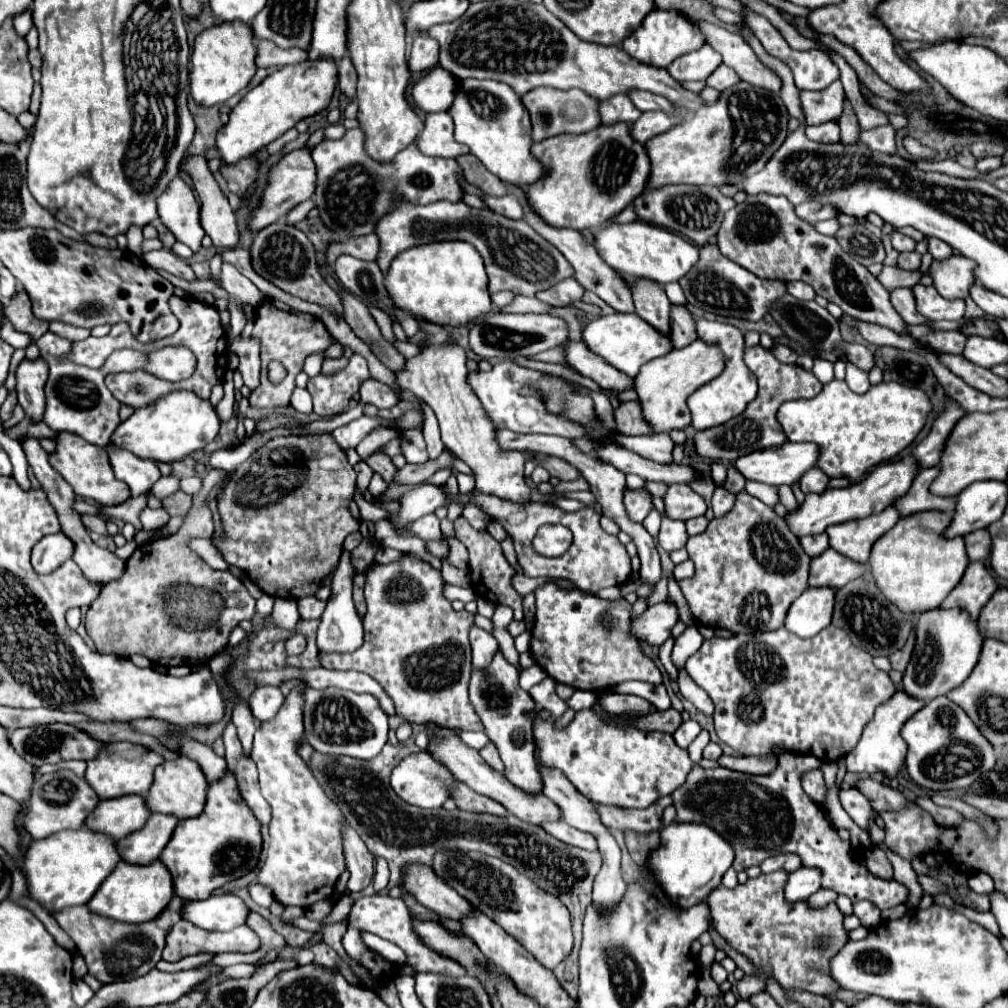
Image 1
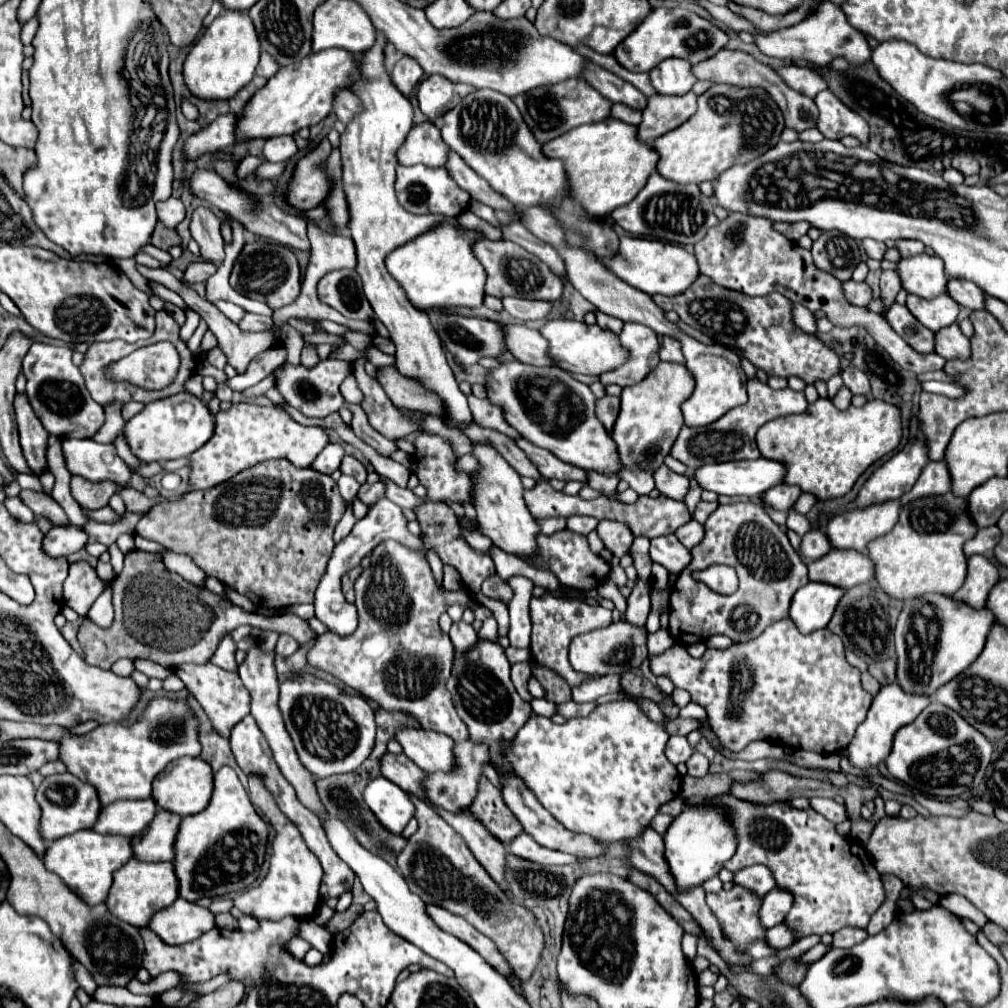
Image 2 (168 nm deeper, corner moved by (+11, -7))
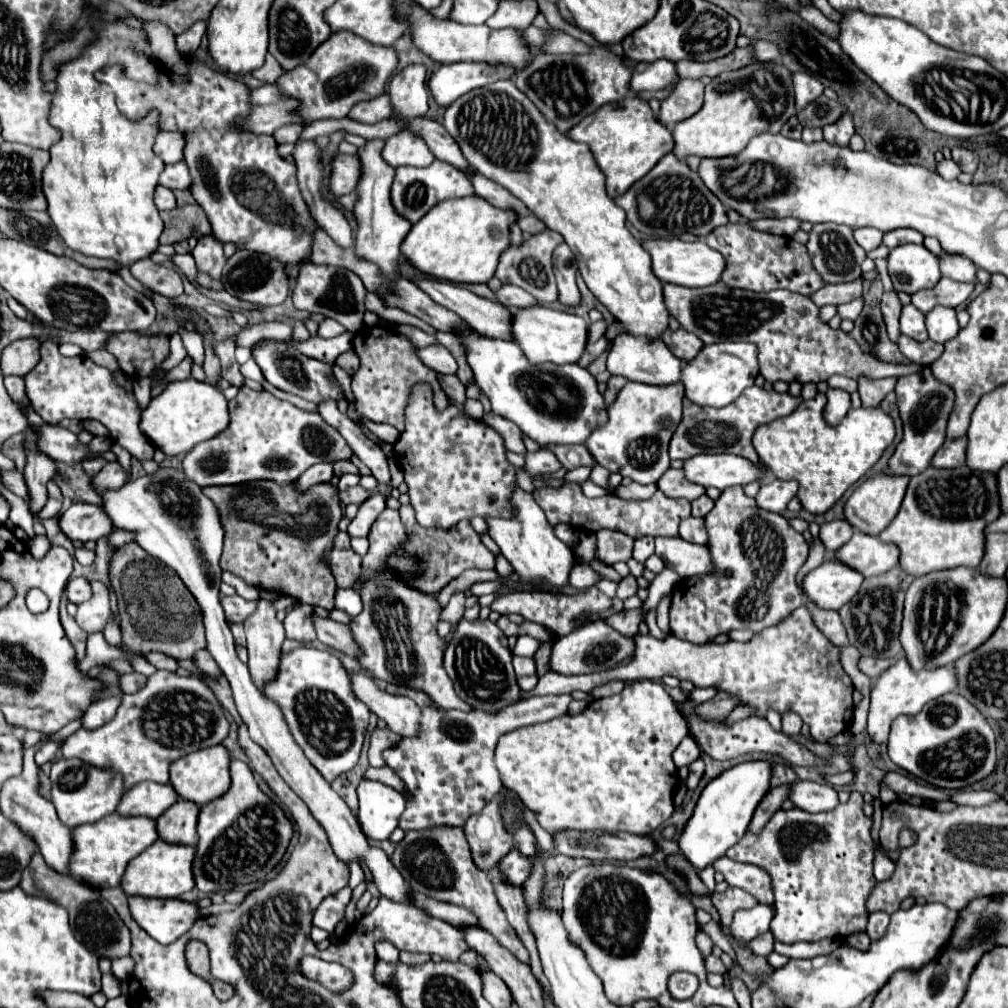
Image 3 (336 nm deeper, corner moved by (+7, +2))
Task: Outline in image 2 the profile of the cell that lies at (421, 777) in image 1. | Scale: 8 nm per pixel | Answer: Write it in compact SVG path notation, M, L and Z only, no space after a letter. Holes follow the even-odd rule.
M378 777L370 781L364 789L364 799L380 823L392 833L402 833L414 817L414 803L410 795L388 779Z

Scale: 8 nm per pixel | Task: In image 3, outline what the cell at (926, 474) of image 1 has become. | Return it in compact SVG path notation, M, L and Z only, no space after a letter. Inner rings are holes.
M966 436L958 440L946 440L932 458L934 468L958 468L964 462L966 462Z

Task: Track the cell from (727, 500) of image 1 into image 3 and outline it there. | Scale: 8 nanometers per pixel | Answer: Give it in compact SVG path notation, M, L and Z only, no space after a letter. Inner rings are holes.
M704 494L704 496L700 496L698 500L692 502L692 516L702 516L704 518L712 508L714 508L714 502Z

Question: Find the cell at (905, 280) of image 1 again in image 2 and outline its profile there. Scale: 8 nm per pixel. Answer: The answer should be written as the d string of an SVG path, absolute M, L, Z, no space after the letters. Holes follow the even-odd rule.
M846 281L844 283L844 293L846 293L846 297L848 297L848 301L850 303L854 303L854 305L868 305L870 301L872 301L872 289L870 289L870 285L868 283L856 283L856 281Z

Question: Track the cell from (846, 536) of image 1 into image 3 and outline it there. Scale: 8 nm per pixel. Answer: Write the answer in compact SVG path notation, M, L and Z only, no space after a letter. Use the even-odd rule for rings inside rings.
M874 474L870 478L866 478L848 498L846 506L844 506L844 514L846 520L860 532L870 534L870 536L878 536L898 514L898 508L902 504L906 486L910 482L910 476L894 476L894 474Z

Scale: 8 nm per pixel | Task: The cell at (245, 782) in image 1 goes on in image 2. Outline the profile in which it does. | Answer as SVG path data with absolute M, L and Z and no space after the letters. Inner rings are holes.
M212 663L182 665L182 667L176 669L176 673L186 683L186 687L194 693L194 697L198 699L198 703L202 705L202 709L210 717L212 727L224 739L230 739L232 727L250 713L250 693L246 691L246 687L242 687L242 679L238 679L238 673L230 673L230 671L220 669L220 667L212 665Z

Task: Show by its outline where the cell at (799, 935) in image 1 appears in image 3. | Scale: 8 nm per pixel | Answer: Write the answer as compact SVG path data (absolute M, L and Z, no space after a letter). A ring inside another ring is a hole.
M728 888L724 894L714 892L712 894L712 904L718 910L720 922L725 926L730 926L736 910L753 908L758 902L752 894L748 894L748 892L740 890L740 888Z

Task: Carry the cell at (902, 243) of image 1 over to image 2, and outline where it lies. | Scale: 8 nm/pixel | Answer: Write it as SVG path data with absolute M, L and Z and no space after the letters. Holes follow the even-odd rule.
M862 239L862 247L866 249L868 257L878 259L878 261L884 259L884 253L886 253L886 249L888 249L882 241L874 241L874 239Z

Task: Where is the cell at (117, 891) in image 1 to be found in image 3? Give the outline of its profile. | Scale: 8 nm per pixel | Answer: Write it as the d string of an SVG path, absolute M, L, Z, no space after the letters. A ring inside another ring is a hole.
M156 840L146 852L142 852L128 864L126 874L122 878L122 890L126 894L146 898L178 898L180 894L194 888L194 874L192 874L194 854L196 846L178 846L164 840Z

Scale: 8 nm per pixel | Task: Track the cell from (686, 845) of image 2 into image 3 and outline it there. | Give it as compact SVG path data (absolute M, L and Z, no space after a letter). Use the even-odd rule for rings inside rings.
M768 760L742 762L722 772L702 790L694 814L680 836L680 850L694 868L704 870L714 860L724 856L724 852L730 846L734 846L740 840L740 836L744 836L758 802L770 790L770 778L772 778L772 762Z

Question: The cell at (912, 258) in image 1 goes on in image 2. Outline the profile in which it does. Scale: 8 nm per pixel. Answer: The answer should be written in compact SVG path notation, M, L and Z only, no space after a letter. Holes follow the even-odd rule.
M882 271L880 289L882 289L882 299L884 299L886 309L894 303L894 297L896 297L896 293L900 291L900 287L902 287L902 283L900 283L896 271Z

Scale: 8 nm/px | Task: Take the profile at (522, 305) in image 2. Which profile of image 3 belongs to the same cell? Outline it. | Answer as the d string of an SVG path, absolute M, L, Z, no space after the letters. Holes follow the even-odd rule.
M502 284L502 288L496 290L496 300L506 308L528 308L536 304L536 300L528 292L512 284Z

